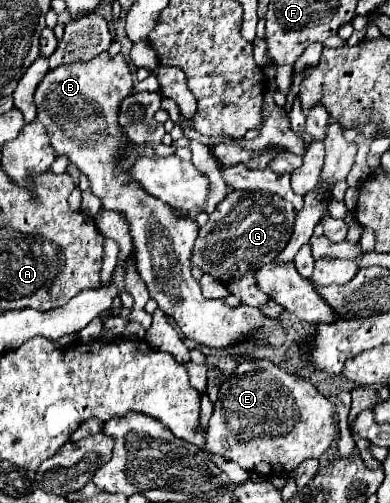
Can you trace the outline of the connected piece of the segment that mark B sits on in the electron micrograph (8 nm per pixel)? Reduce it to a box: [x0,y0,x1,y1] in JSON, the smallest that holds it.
[34,52,284,348]

